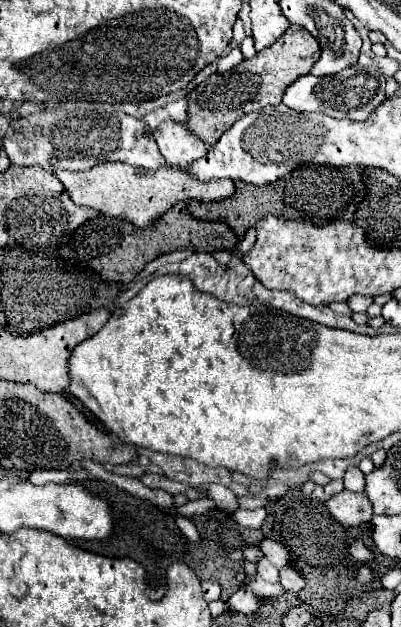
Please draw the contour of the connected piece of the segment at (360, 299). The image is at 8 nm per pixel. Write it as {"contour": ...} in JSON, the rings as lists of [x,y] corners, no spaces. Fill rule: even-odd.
{"contour":[[[356,295],[356,297],[348,299],[348,307],[352,311],[360,311],[360,313],[364,313],[370,303],[372,303],[372,297],[364,297],[364,295]]]}

